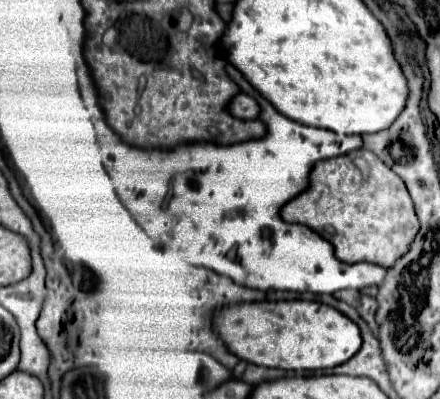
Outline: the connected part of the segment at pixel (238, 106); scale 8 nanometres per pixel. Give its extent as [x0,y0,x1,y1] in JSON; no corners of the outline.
[226,94,260,120]

